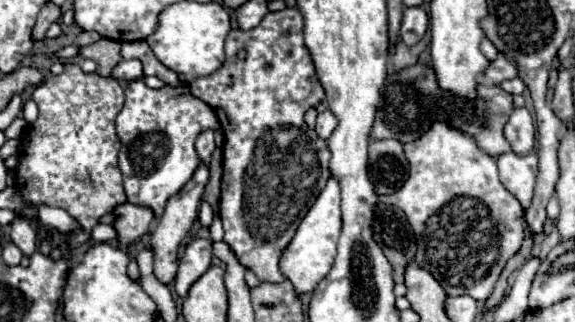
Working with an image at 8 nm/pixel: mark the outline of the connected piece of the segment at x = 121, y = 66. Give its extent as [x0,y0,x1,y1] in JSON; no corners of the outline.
[111,60,143,80]

